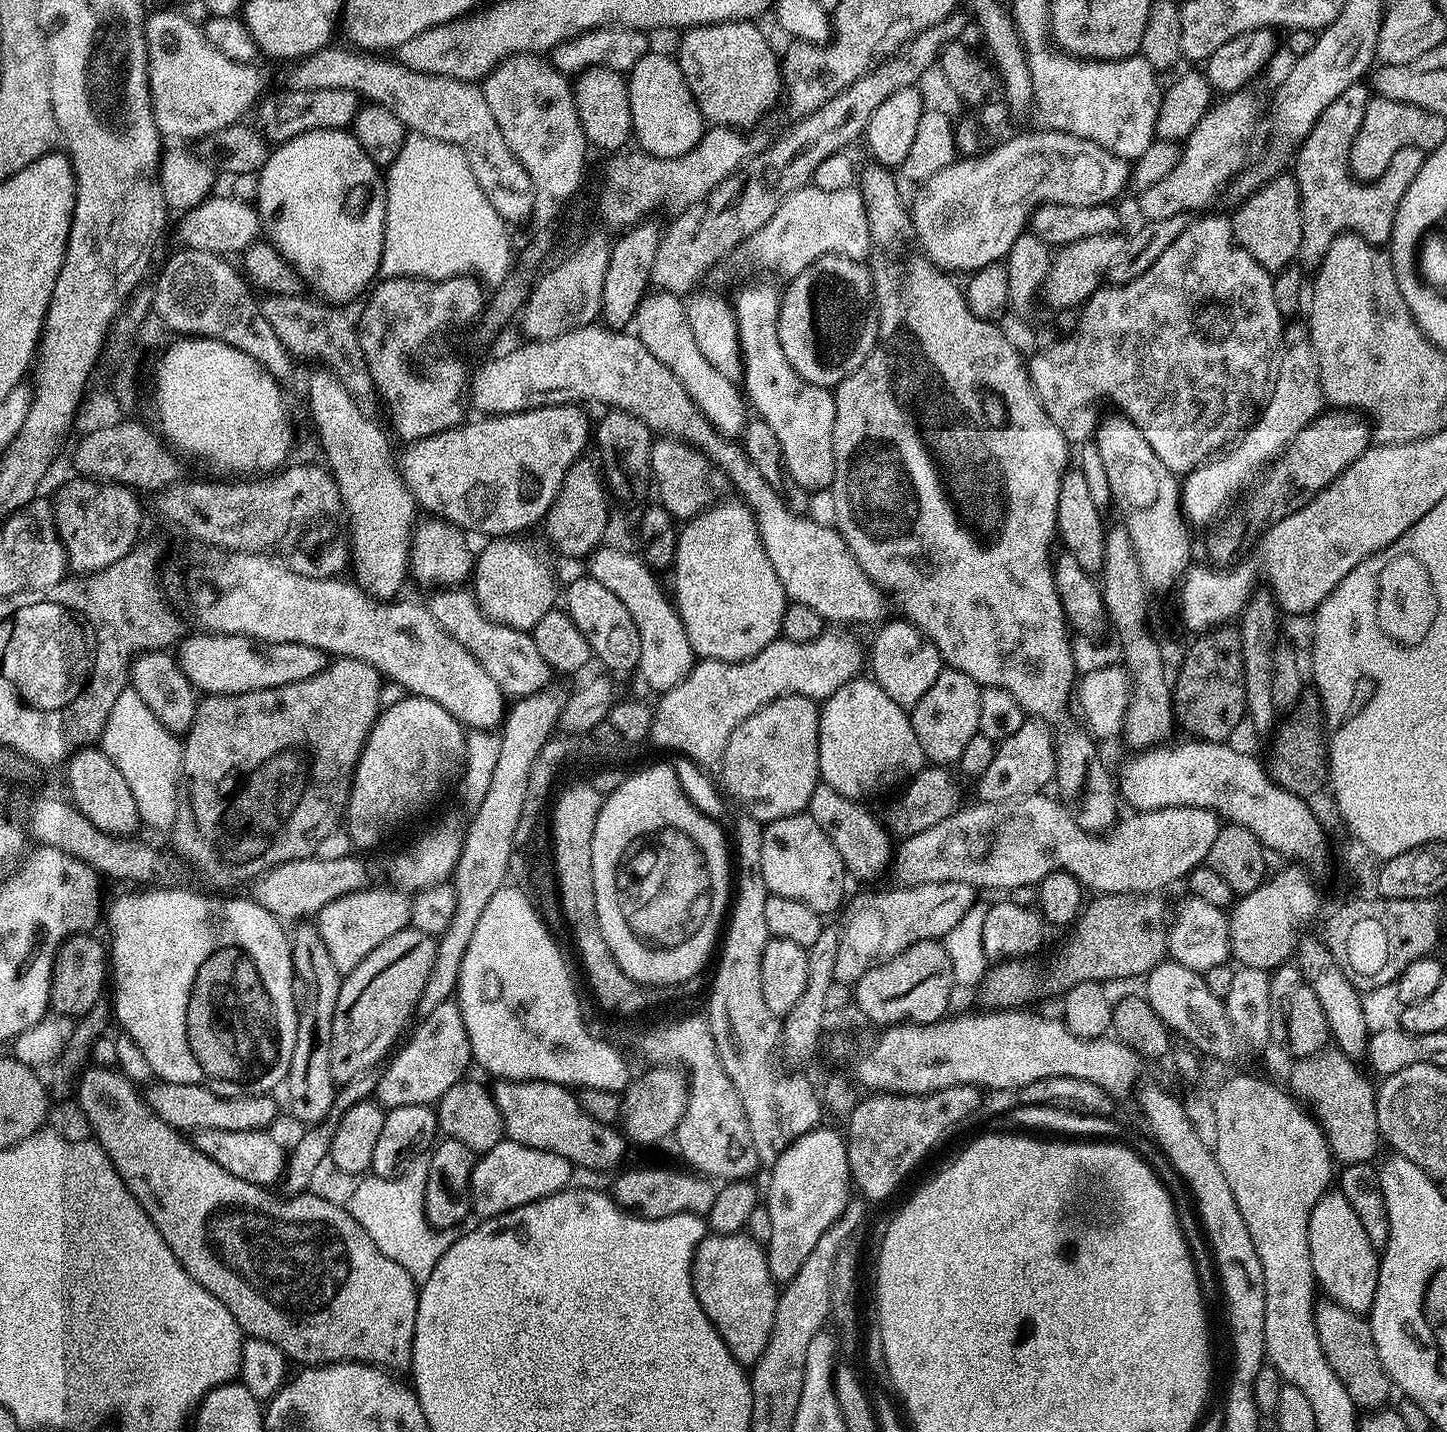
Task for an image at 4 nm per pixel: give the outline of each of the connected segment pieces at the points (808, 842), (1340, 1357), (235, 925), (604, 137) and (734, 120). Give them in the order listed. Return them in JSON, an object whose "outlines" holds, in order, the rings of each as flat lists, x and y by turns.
{"outlines":[[[807,814,773,820,764,828,762,878,771,895,806,902,810,910,821,914,832,912,836,907,839,909,846,900,842,854,838,854,838,850,834,850,834,842,826,838,826,830,822,830,822,826]],[[1327,1298,1317,1299,1314,1322,1326,1362,1330,1362,1334,1374,1342,1378,1342,1386,1346,1386,1346,1394,1350,1394,1357,1409,1383,1409,1387,1405,1384,1403,1388,1395,1394,1392,1394,1385,1382,1366,1382,1358,1378,1358,1378,1346,1374,1346,1371,1323,1361,1313,1346,1310,1346,1306]],[[154,886,149,890,128,890,132,892,124,892,121,896,114,897,112,905,109,908,107,905,106,924,108,920,108,932,112,935,112,944,110,940,110,1003,112,1005,115,1023,120,1023,122,1032,129,1035,138,1044,138,1049,142,1050,142,1054,150,1062,153,1073,161,1081,169,1084,197,1084,198,1086,206,1086,210,1090,214,1090,214,1094,222,1094,223,1096,264,1096,268,1094,271,1088,276,1088,279,1084,281,1087,285,1083,288,1071,290,1070,290,1054,294,1054,294,1038,296,1037,296,1022,298,1019,298,1005,294,1002,294,994,292,993,292,982,294,979,292,970,292,946,285,925,277,920,276,917,271,916,265,908,258,906,256,901,251,898,245,898,245,900,215,900,212,896,199,896,196,892,187,892,184,888,164,887,168,886]],[[603,66,586,69,575,77,574,99,584,137,593,149,601,148,604,152,612,152,608,154,616,154,627,140,633,139,628,82,621,73]],[[729,20,722,24,701,24,699,28,689,28,683,33,684,36,680,40,680,56,678,55,678,63,682,74,686,78,686,86,690,86,690,94,694,94,694,102,698,106,698,110,704,115,705,121,709,125,719,126,722,128,735,128,737,130,752,130,757,127,756,124,772,107,779,101,782,96,782,64,778,59,778,52,772,49,772,44,756,29,757,25,751,20]]]}

